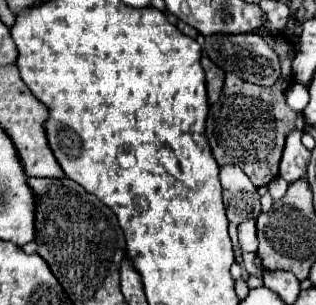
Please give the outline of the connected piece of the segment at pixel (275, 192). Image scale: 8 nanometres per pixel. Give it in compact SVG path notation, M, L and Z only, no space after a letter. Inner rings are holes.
M274 178L274 182L270 182L268 184L268 192L272 194L272 198L274 200L278 200L278 198L282 198L284 194L286 194L286 190L288 190L288 182L284 180L284 178Z

